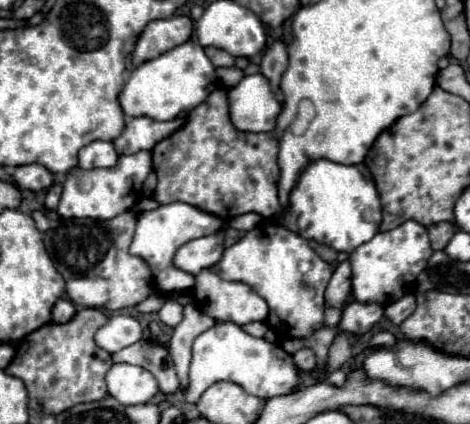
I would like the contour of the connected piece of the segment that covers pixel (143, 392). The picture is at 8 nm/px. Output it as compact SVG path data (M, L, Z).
M115 363L107 373L109 395L123 405L141 405L153 399L159 391L157 379L143 367L129 363Z

